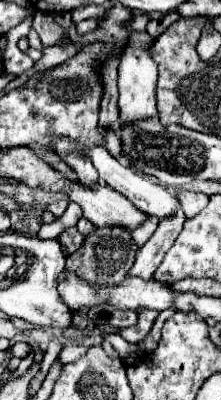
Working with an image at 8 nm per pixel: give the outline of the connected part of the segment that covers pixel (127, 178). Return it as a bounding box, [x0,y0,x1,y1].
[88,146,180,218]

